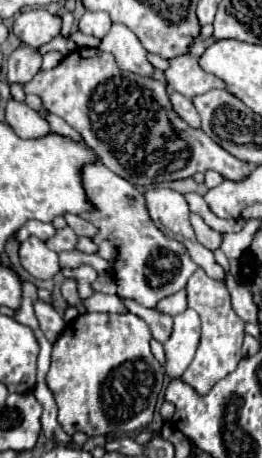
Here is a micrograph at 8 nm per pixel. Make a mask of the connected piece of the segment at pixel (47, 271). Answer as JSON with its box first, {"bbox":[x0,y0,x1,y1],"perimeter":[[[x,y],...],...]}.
{"bbox":[19,237,61,279],"perimeter":[[[29,237],[21,243],[19,259],[35,279],[51,279],[61,269],[57,253],[47,249],[47,245],[37,237]]]}

